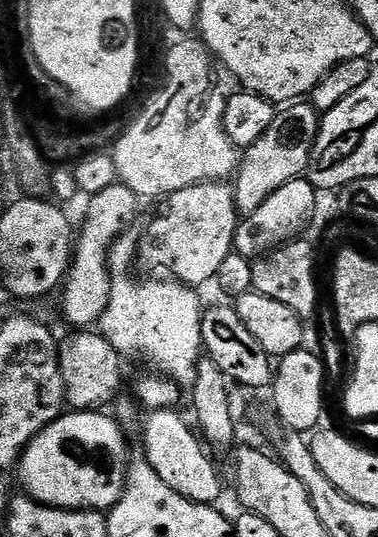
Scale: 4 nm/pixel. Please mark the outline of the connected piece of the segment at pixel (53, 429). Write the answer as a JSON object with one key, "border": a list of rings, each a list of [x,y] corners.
{"border":[[[69,410],[55,419],[46,429],[42,429],[28,443],[20,456],[18,472],[24,482],[23,490],[38,503],[47,507],[58,507],[65,511],[98,511],[107,513],[119,501],[128,483],[128,439],[125,428],[111,414],[103,410],[78,411]]]}

